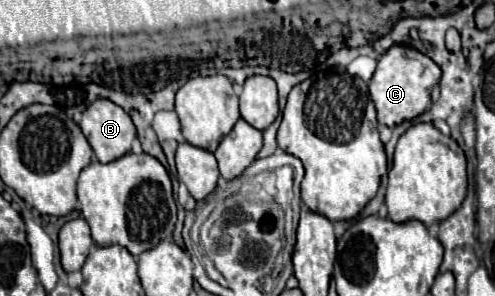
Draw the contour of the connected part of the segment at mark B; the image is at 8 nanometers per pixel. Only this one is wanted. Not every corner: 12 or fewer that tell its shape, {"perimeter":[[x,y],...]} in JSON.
{"perimeter":[[92,101],[80,129],[102,163],[126,155],[136,137],[130,115]]}

